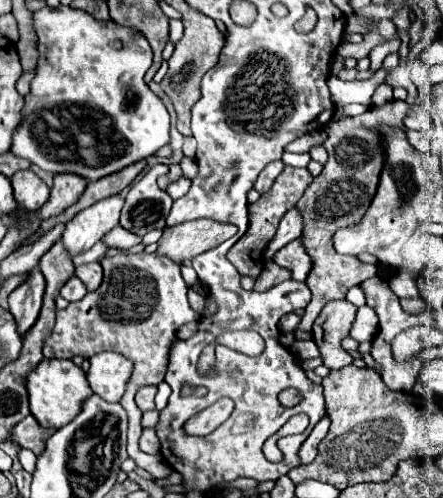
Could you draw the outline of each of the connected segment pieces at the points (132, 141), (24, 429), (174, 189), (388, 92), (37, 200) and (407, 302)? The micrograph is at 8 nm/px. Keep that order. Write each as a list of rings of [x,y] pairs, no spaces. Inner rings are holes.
[[[45,6],[39,12],[33,12],[33,20],[39,44],[37,76],[33,78],[27,96],[31,106],[25,106],[23,122],[13,134],[13,154],[31,160],[47,172],[71,172],[91,182],[145,160],[169,144],[169,112],[143,80],[153,60],[151,46],[143,34],[115,22],[99,22],[87,12],[69,6],[59,6],[57,10]],[[129,92],[137,96],[131,104],[127,102]]]
[[[27,416],[25,420],[21,420],[13,430],[11,430],[11,438],[13,442],[17,442],[21,448],[29,448],[33,450],[37,456],[45,450],[45,442],[47,438],[53,434],[55,430],[51,428],[43,428],[39,426],[39,422],[33,416]]]
[[[181,178],[181,180],[173,182],[173,184],[169,184],[169,188],[167,188],[167,194],[169,194],[173,200],[179,200],[181,196],[185,196],[185,194],[187,194],[189,186],[191,186],[191,182],[189,182],[187,178]]]
[[[379,84],[373,98],[371,98],[371,106],[383,106],[383,102],[389,102],[393,100],[393,88],[387,86],[387,84]]]
[[[19,170],[11,176],[15,200],[23,210],[37,210],[49,200],[47,184],[31,170]]]
[[[403,298],[403,310],[409,314],[421,314],[427,308],[423,298]]]

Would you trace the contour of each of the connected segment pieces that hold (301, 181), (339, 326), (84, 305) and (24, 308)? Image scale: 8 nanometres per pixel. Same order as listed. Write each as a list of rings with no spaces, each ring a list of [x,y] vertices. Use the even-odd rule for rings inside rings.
[[[287,166],[279,174],[279,178],[271,186],[271,190],[261,194],[261,198],[255,204],[249,204],[249,228],[247,228],[247,234],[243,234],[243,238],[239,238],[239,242],[235,242],[235,246],[231,248],[231,250],[237,250],[237,258],[241,258],[241,274],[243,276],[259,278],[259,274],[263,270],[261,252],[263,252],[265,244],[273,238],[273,234],[275,234],[275,230],[279,226],[279,220],[283,218],[283,214],[287,210],[291,210],[295,206],[297,200],[303,196],[305,188],[311,184],[311,180],[313,180],[313,176],[309,174],[307,168],[291,168],[291,166]]]
[[[347,300],[329,302],[313,324],[313,340],[321,350],[323,364],[329,370],[339,370],[353,362],[353,358],[341,348],[341,340],[349,334],[357,308]]]
[[[115,254],[111,258],[105,258],[101,262],[103,270],[105,270],[105,278],[103,284],[95,290],[89,292],[83,300],[79,302],[71,302],[65,310],[57,310],[57,320],[55,326],[51,330],[51,336],[45,338],[43,342],[43,356],[45,358],[73,358],[73,356],[83,356],[83,358],[91,358],[99,352],[105,350],[113,350],[119,352],[123,356],[127,356],[129,360],[135,362],[135,372],[131,382],[127,384],[127,392],[121,398],[121,406],[125,408],[127,416],[129,416],[129,444],[127,444],[127,452],[129,458],[133,458],[137,462],[137,466],[145,468],[147,472],[151,472],[157,480],[159,478],[167,478],[173,470],[171,466],[157,454],[157,456],[149,456],[143,454],[139,450],[139,434],[141,434],[141,412],[137,410],[135,404],[135,394],[141,386],[157,386],[159,382],[163,382],[165,372],[167,372],[167,360],[169,360],[169,348],[175,340],[175,332],[177,328],[181,328],[185,322],[193,322],[199,320],[199,314],[189,306],[187,302],[187,284],[181,276],[179,264],[173,262],[167,256],[159,256],[159,254]]]
[[[35,268],[29,272],[29,280],[23,282],[9,296],[9,312],[13,314],[15,322],[19,322],[19,332],[23,336],[35,324],[35,320],[39,316],[43,290],[45,290],[45,278],[43,278],[41,270]]]

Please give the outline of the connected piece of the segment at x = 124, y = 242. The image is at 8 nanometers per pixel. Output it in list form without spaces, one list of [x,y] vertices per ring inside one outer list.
[[[117,226],[117,228],[113,228],[109,234],[105,234],[101,242],[103,242],[107,248],[129,250],[131,246],[135,246],[135,244],[139,244],[139,242],[141,242],[141,236],[135,236],[135,234],[131,234],[129,230],[125,230],[125,228]]]

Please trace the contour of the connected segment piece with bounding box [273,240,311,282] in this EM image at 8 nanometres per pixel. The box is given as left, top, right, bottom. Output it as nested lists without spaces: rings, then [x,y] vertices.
[[[293,240],[291,244],[287,244],[285,248],[281,248],[275,258],[273,258],[281,268],[291,270],[291,278],[305,282],[309,270],[311,270],[311,258],[307,256],[307,252],[303,250],[299,240]]]

